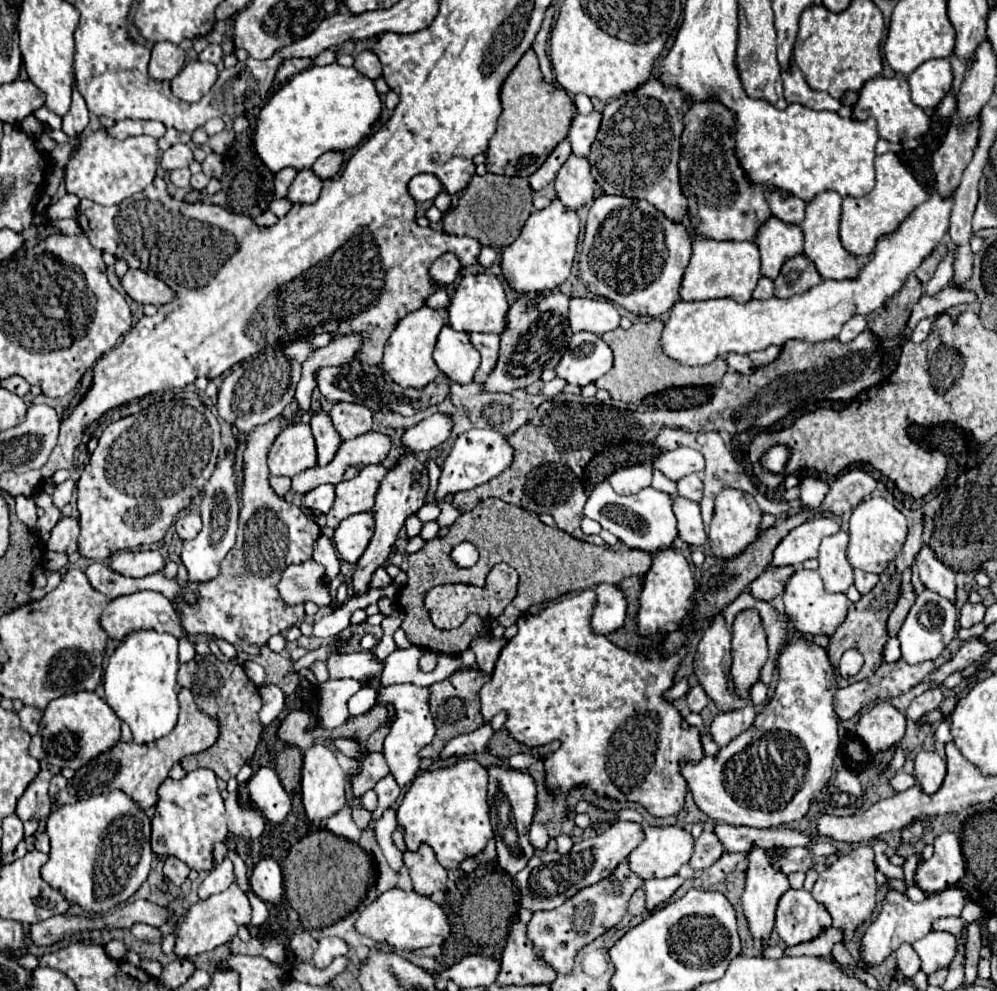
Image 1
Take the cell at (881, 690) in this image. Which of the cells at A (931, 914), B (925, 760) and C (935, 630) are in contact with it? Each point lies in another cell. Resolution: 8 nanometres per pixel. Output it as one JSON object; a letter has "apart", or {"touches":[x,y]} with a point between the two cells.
{"A":"apart","B":"apart","C":{"touches":[915,663]}}

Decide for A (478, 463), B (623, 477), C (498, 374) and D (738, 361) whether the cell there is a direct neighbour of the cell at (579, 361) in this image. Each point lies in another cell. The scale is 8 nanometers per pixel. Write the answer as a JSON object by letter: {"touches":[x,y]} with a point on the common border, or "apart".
{"A":"apart","B":"apart","C":{"touches":[565,351]},"D":"apart"}

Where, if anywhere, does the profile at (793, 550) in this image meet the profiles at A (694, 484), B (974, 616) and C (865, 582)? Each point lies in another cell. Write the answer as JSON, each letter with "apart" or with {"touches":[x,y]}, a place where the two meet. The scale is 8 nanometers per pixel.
{"A":"apart","B":"apart","C":"apart"}

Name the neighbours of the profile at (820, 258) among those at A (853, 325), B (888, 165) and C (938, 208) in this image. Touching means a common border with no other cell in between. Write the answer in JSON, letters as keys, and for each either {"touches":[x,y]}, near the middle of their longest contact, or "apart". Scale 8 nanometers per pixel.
{"A":"apart","B":{"touches":[838,232]},"C":{"touches":[843,280]}}

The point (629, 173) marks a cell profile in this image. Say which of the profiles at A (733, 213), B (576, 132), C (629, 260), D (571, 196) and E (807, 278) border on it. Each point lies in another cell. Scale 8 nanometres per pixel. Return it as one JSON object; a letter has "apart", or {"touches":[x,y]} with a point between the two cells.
{"A":{"touches":[679,177]},"B":{"touches":[596,132]},"C":{"touches":[655,208]},"D":{"touches":[590,170]},"E":"apart"}

